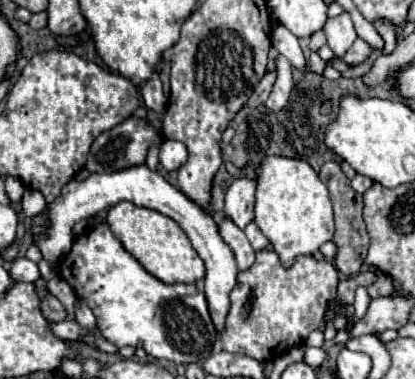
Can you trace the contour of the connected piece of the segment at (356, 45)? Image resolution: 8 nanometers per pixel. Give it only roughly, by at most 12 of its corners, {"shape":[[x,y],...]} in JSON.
{"shape":[[357,38],[343,58],[349,66],[359,66],[371,56],[371,44]]}

